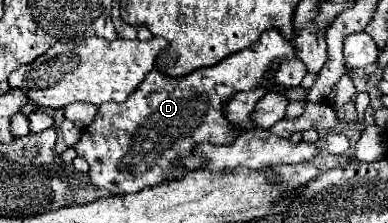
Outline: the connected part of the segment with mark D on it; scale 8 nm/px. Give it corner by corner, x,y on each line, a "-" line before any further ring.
269,29
261,33
261,39
249,47
243,49
235,55
229,55
221,63
213,67
203,67
197,69
185,77
167,77
153,69
143,83
127,97
125,103
103,103
99,105
99,111
95,115
95,121
83,129
83,135
79,143
75,145
77,155
81,155
89,163
89,175
91,183
97,189
107,189
113,195
123,195
123,193
137,193
149,185
157,185
169,177
177,179
183,177
185,173
191,173
193,169
199,169
207,161
193,155
191,151
199,143
215,143
215,145
229,145
233,139
239,135
237,127
231,125
225,119
225,103
231,99
231,95
239,91
249,91
261,83
265,77
271,61
275,57
285,57
293,59
295,57
295,47
291,41
283,39
279,31

